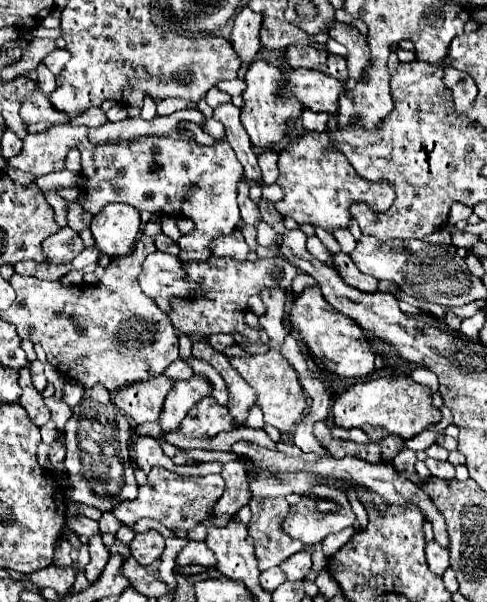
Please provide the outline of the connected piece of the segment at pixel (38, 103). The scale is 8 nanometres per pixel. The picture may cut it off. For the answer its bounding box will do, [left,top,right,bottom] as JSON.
[19,91,71,125]

